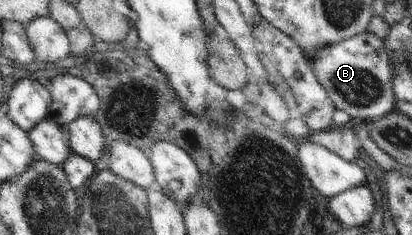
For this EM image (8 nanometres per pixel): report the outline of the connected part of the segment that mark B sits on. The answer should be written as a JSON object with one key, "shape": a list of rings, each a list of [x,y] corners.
{"shape":[[[364,32],[334,43],[332,47],[322,47],[316,57],[309,61],[318,83],[324,87],[335,109],[346,111],[353,122],[375,121],[396,111],[396,97],[393,89],[389,49],[383,40]]]}

